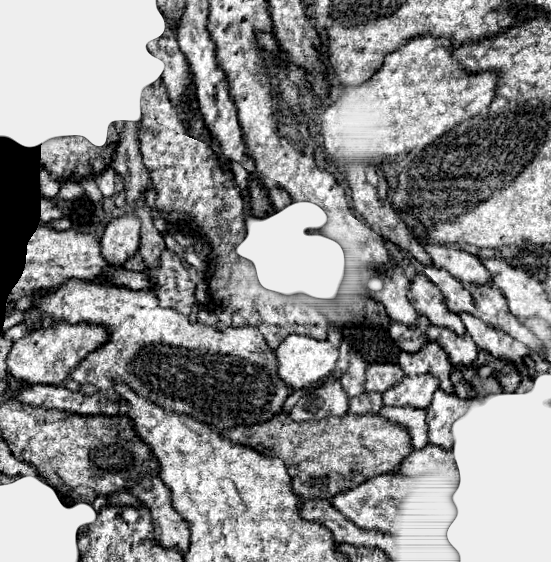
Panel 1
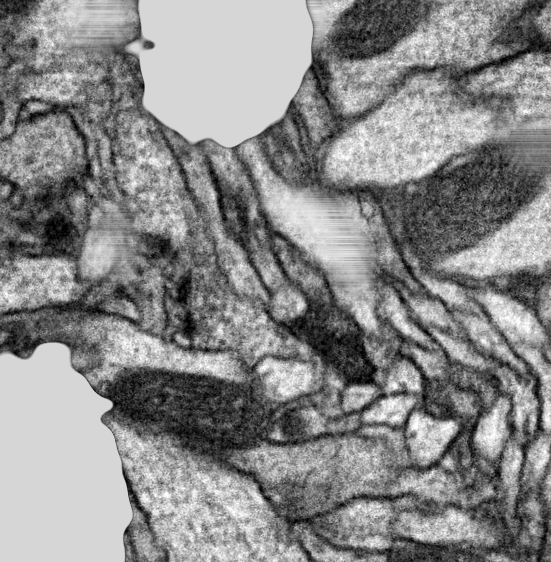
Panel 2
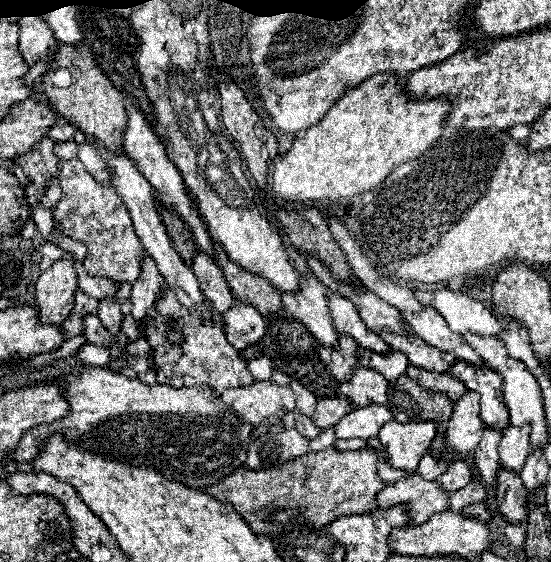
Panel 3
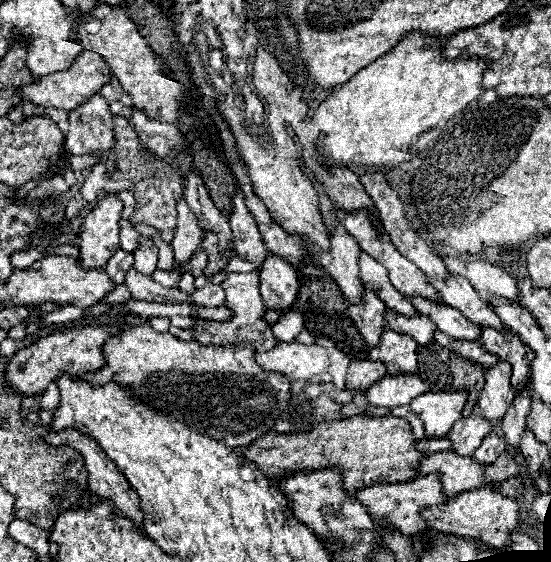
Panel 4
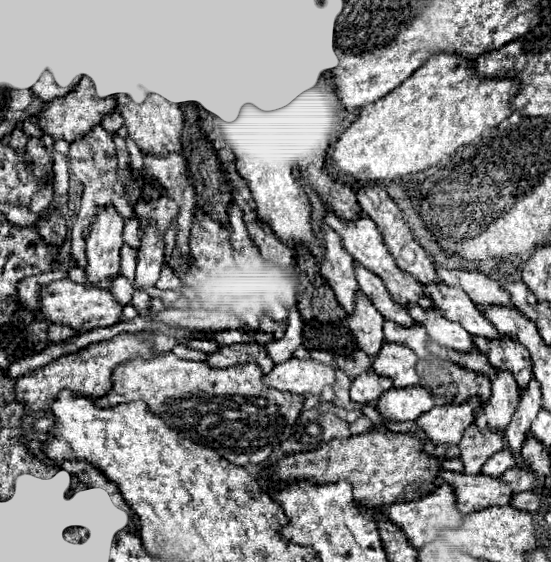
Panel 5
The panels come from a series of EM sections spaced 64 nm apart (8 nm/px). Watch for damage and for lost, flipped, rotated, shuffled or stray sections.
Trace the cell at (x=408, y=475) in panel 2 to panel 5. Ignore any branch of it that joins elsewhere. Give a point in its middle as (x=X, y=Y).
(x=475, y=493)

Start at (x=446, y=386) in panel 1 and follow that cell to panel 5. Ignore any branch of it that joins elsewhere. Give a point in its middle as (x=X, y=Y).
(x=399, y=364)

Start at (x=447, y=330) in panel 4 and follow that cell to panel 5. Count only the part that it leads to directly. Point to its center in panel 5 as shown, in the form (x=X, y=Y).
(x=451, y=334)

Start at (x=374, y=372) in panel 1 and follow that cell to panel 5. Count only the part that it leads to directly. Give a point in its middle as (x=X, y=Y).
(x=365, y=390)

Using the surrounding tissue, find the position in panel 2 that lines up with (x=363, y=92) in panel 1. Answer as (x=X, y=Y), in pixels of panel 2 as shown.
(x=358, y=127)

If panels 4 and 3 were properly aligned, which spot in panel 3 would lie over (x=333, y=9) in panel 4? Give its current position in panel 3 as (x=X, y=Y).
(x=301, y=51)

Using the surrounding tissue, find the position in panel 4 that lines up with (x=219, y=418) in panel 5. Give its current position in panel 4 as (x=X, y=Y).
(x=215, y=397)

